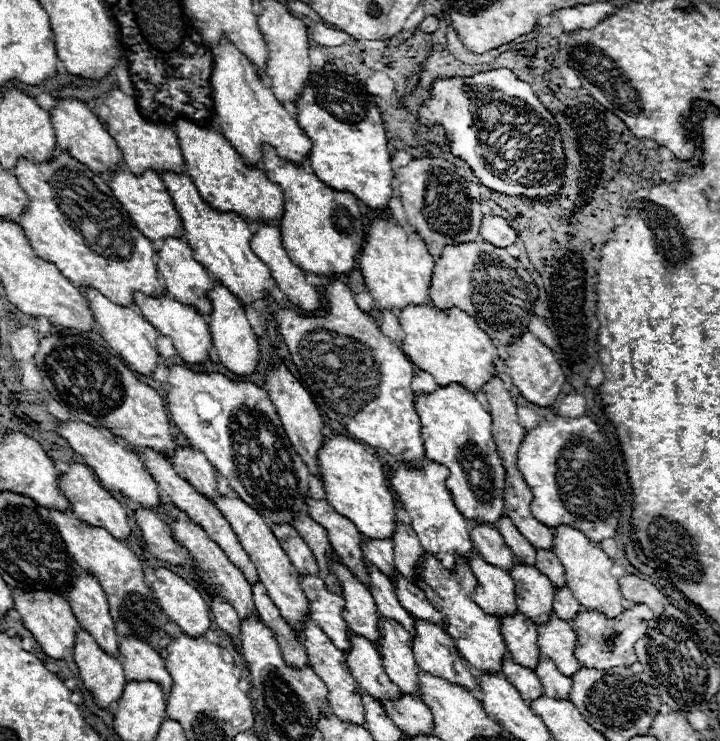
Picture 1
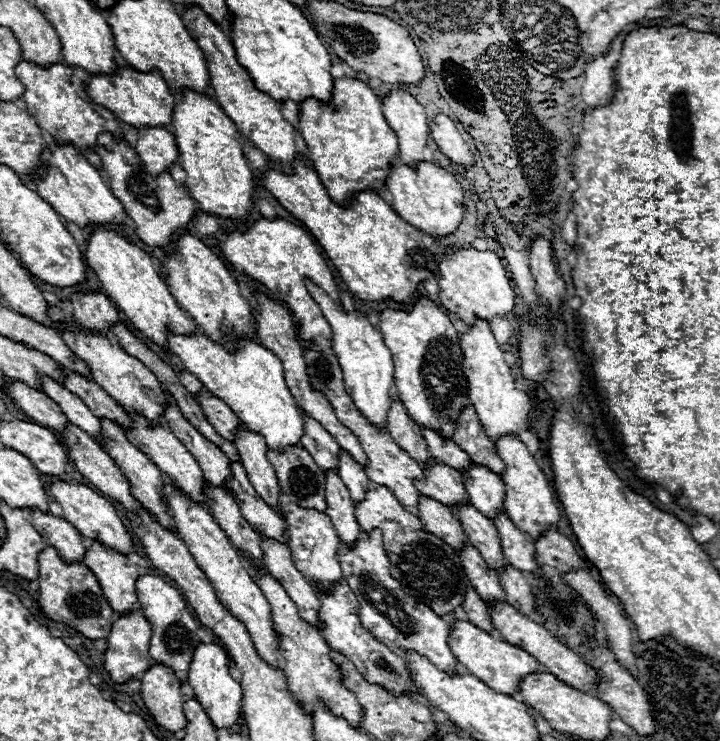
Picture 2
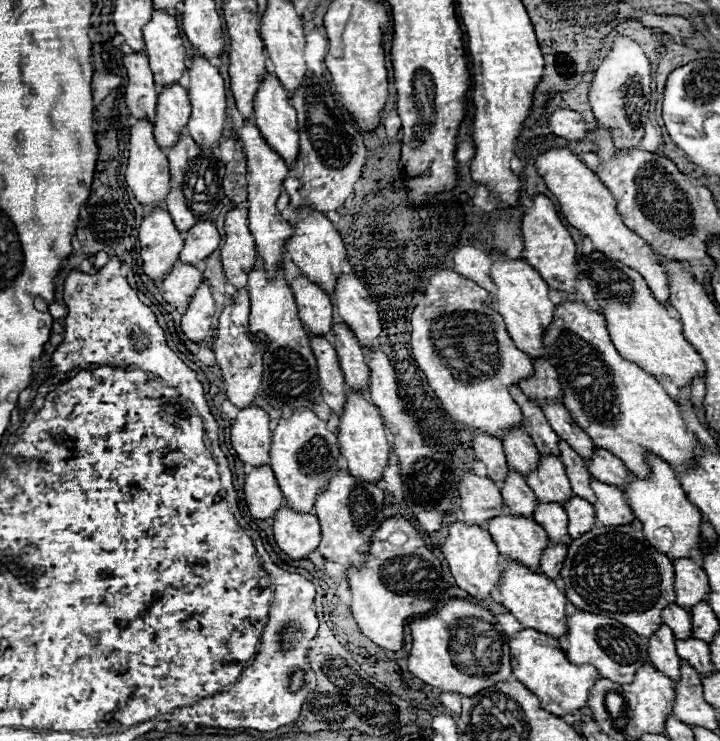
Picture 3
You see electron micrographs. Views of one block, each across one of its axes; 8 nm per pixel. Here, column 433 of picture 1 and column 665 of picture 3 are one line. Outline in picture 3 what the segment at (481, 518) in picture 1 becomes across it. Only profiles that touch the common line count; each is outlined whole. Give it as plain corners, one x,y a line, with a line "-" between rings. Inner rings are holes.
580,300
560,302
542,340
546,360
560,374
558,380
564,392
564,406
596,446
618,456
634,476
650,474
646,450
674,468
688,468
688,464
694,464
696,436
688,432
676,408
676,400
662,390
652,374
618,354
600,312
592,312

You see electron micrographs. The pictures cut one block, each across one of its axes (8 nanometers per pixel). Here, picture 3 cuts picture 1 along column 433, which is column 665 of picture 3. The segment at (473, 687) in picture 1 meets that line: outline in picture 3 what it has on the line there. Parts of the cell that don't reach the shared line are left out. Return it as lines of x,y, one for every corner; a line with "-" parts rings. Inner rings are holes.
662,624
658,628
658,632
654,636
650,636
648,658
656,670
670,676
672,680
678,680
680,658
676,654
676,646
674,646
674,634
666,624

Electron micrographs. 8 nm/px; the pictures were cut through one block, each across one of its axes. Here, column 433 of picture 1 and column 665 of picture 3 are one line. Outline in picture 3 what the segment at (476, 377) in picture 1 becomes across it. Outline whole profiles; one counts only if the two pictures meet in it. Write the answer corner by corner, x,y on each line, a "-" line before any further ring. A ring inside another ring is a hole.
596,250
578,260
578,270
596,288
596,300
606,318
606,328
624,358
636,362
652,376
668,376
678,386
690,384
700,372
704,372
704,360
682,336
682,322
670,316
664,304
654,300
638,272

